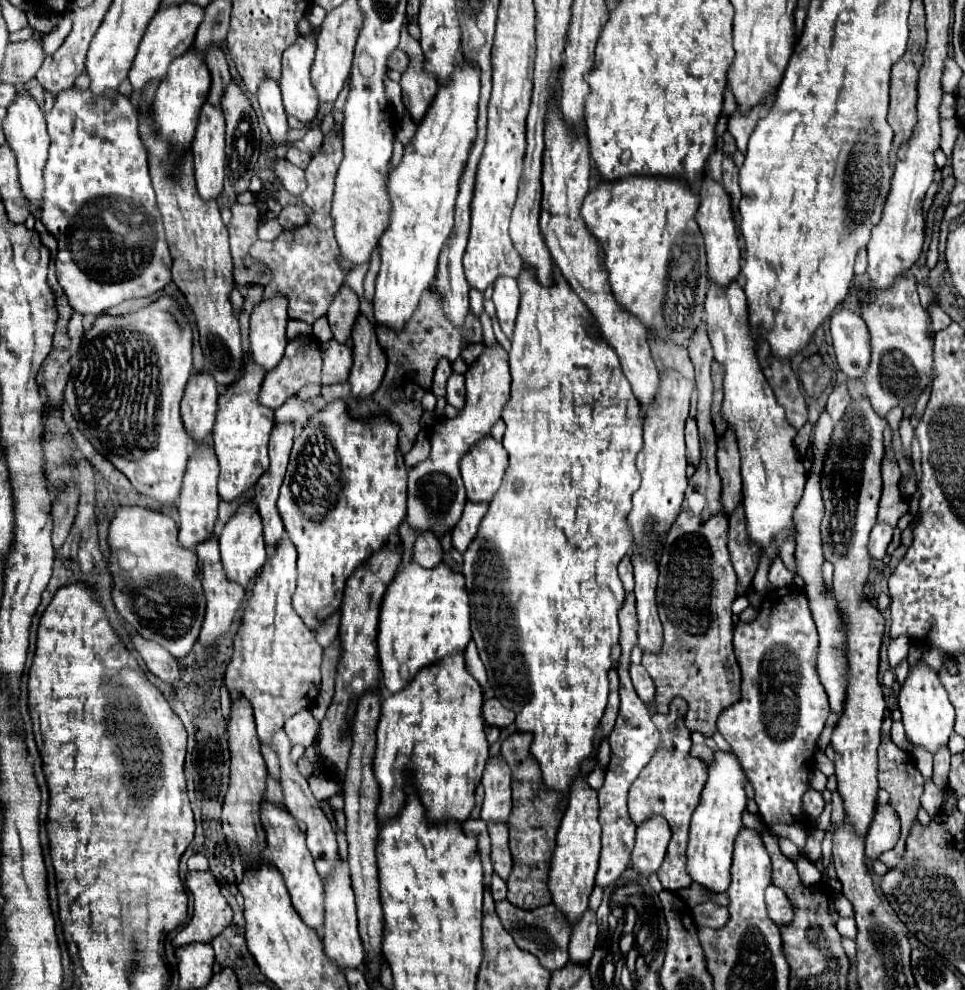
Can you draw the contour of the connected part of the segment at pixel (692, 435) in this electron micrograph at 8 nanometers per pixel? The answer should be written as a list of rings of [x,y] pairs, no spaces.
[[[695,418],[687,420],[685,428],[685,440],[687,440],[687,462],[695,468],[701,464],[701,446],[699,446],[699,434],[697,434],[697,424]]]

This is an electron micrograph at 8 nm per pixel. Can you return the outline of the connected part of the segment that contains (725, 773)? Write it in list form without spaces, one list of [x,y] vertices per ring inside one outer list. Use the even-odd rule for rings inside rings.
[[[715,750],[713,762],[709,764],[709,778],[701,792],[699,806],[691,818],[691,834],[687,846],[687,872],[695,882],[705,886],[709,892],[719,894],[729,886],[729,868],[733,856],[733,842],[743,828],[743,812],[747,810],[747,774],[735,752]]]

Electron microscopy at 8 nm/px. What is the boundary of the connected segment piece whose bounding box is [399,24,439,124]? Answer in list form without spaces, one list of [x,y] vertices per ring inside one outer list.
[[[407,24],[403,26],[399,48],[405,50],[409,54],[409,58],[411,58],[411,64],[401,74],[401,82],[399,82],[401,88],[403,88],[403,102],[405,102],[405,108],[407,108],[409,116],[411,116],[411,120],[415,124],[419,124],[425,118],[425,114],[427,114],[439,86],[437,86],[435,78],[431,78],[431,74],[427,74],[423,70],[425,58],[423,58],[421,46],[419,46],[417,40],[413,40],[407,34]]]

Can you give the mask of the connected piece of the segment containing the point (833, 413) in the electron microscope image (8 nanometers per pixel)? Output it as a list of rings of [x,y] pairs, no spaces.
[[[845,382],[843,384],[837,384],[835,388],[833,388],[833,392],[831,392],[831,396],[829,396],[829,400],[827,400],[827,414],[833,418],[833,422],[839,422],[841,418],[843,418],[843,414],[845,414],[845,408],[847,408],[847,404],[851,402],[851,398],[849,398],[849,394],[847,394],[847,386],[845,386]]]

